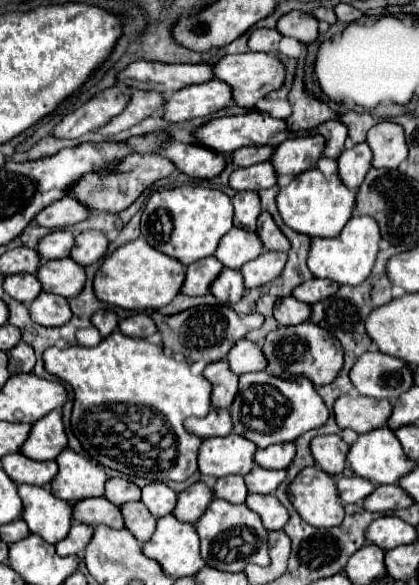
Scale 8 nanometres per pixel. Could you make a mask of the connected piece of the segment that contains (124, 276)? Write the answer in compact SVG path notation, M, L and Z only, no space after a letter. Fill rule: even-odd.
M142 237L112 251L94 275L94 293L102 303L122 309L160 309L168 305L182 287L184 265L166 257L158 249L150 247Z

